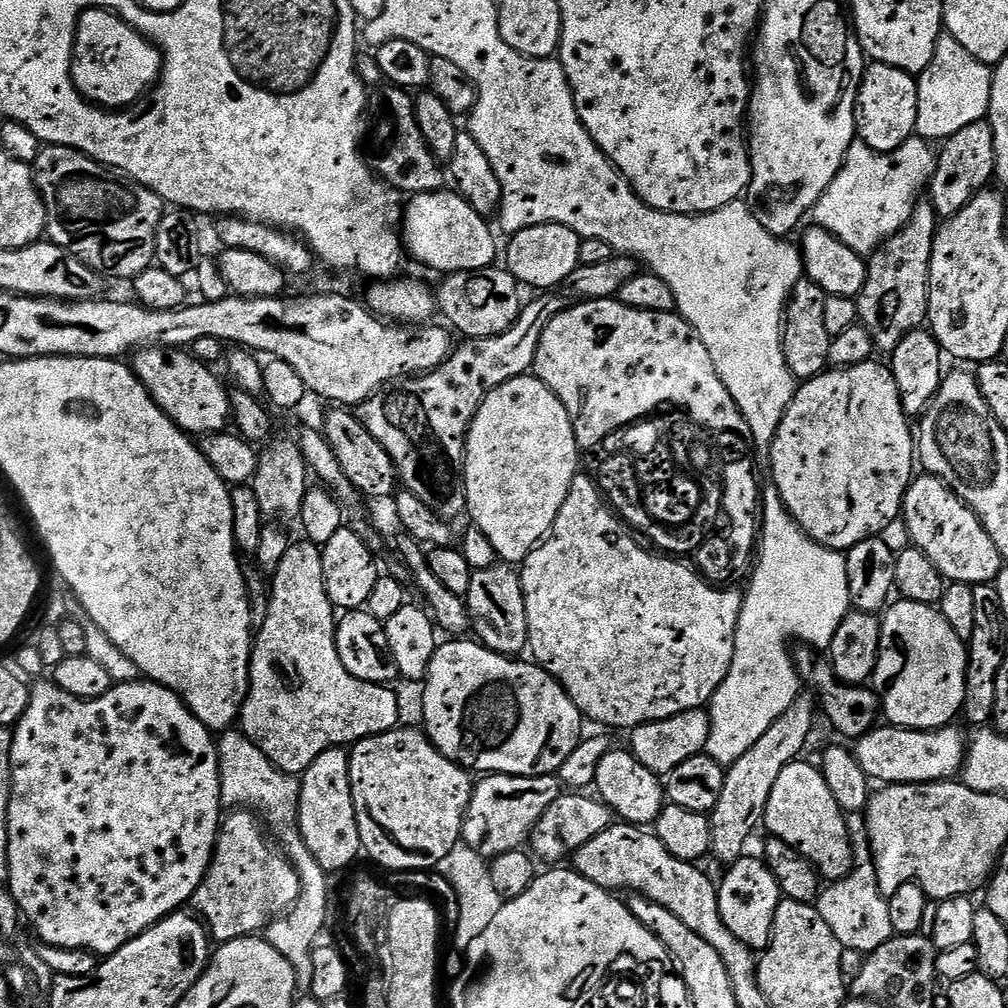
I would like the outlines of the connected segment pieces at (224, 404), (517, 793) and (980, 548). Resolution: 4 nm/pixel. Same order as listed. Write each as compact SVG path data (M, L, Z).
M159 346L142 348L131 357L130 367L152 395L153 402L185 434L203 438L211 432L222 432L229 427L233 419L229 389L220 385L219 378L212 373L215 371L209 365L198 362L187 351Z
M488 774L475 785L464 815L463 843L485 858L515 852L529 839L546 810L562 794L559 775L497 776Z
M920 474L904 495L902 525L908 531L911 547L922 550L945 578L954 584L991 585L1000 573L1002 559L990 534L968 507L936 476Z

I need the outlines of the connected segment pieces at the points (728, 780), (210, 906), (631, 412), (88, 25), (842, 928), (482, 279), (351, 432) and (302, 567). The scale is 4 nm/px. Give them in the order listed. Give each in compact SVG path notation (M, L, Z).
M811 695L797 696L795 702L774 722L774 726L770 726L770 730L766 730L766 734L725 771L722 794L710 813L711 855L717 856L724 866L735 864L745 855L744 843L751 838L756 827L761 827L766 802L770 798L770 790L774 790L774 782L778 782L778 774L782 774L788 764L799 761L800 751L809 747L811 726L817 715L818 708Z
M229 811L220 825L212 865L191 898L191 907L197 908L211 939L220 944L263 933L273 920L289 911L289 901L280 900L278 893L268 889L269 837L266 832L264 837L263 831L261 821L251 811Z
M616 298L573 303L549 322L542 338L536 343L534 375L560 399L562 406L566 406L566 414L572 423L576 443L584 450L587 450L591 444L596 444L596 440L600 440L600 436L604 436L604 432L608 432L608 428L616 428L616 424L624 424L624 420L632 420L632 416L640 416L640 412L648 412L648 408L656 408L656 404L664 404L664 400L668 400L668 404L680 404L680 408L688 408L688 412L692 412L692 416L696 416L696 420L704 420L704 424L712 424L712 428L736 428L738 437L750 437L750 426L746 422L746 418L742 418L734 398L730 398L730 390L726 390L726 386L722 386L722 378L718 378L718 370L714 370L714 362L710 362L710 350L706 350L706 346L702 346L702 338L698 338L696 331L684 321L683 316L676 312L638 310L620 303Z
M90 8L92 16L84 16L84 24L76 29L76 42L72 49L72 80L85 100L105 110L127 110L137 100L143 100L159 81L162 71L162 53L153 41L129 24L116 24L112 16L100 16L96 8Z
M871 862L857 863L848 875L829 883L817 897L816 907L826 926L834 930L834 938L838 938L840 945L849 953L873 952L894 935L890 926L888 897L882 894L878 886L876 866Z
M493 266L482 272L454 272L445 275L441 280L444 281L441 282L440 288L438 287L439 311L442 316L444 312L445 318L449 320L447 323L457 333L461 332L461 337L497 336L520 317L521 285L514 279L512 273L503 267Z
M336 406L327 413L324 419L322 433L330 446L330 450L334 452L343 473L358 489L362 497L373 496L376 500L384 500L389 495L389 499L398 488L394 462L390 458L390 454L386 454L383 446L376 441L374 434L370 434L370 430L366 430L359 415L352 413L351 416L348 412L351 411L347 407Z
M307 538L301 539L301 541L301 544L296 544L296 542L289 543L286 554L282 554L282 562L278 562L278 570L270 577L268 613L266 614L266 622L254 636L252 665L248 667L248 697L244 699L244 704L240 708L238 721L239 731L248 736L250 742L254 742L254 746L258 746L258 750L262 750L262 754L266 754L266 758L270 758L270 762L274 767L289 774L302 774L326 750L341 746L351 746L358 740L365 740L383 732L391 732L393 728L399 725L398 698L395 691L387 684L362 682L358 678L354 678L354 674L350 674L350 670L346 670L346 666L342 666L342 658L338 658L338 650L336 649L338 612L337 609L333 608L330 598L326 594L326 582L322 578L321 545L314 544Z

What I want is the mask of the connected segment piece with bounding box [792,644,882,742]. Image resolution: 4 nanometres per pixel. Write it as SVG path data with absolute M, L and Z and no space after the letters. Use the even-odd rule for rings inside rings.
M797 645L792 653L801 683L807 689L808 687L811 688L809 691L814 695L822 715L833 723L833 730L836 734L849 736L849 741L855 742L877 727L882 716L882 709L880 707L880 697L876 695L871 687L843 684L842 681L837 680L836 675L832 673L831 663L826 660L819 662L816 658L817 653L811 645Z

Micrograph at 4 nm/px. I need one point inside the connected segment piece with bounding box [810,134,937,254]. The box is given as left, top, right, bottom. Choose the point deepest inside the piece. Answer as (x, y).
(872, 197)

